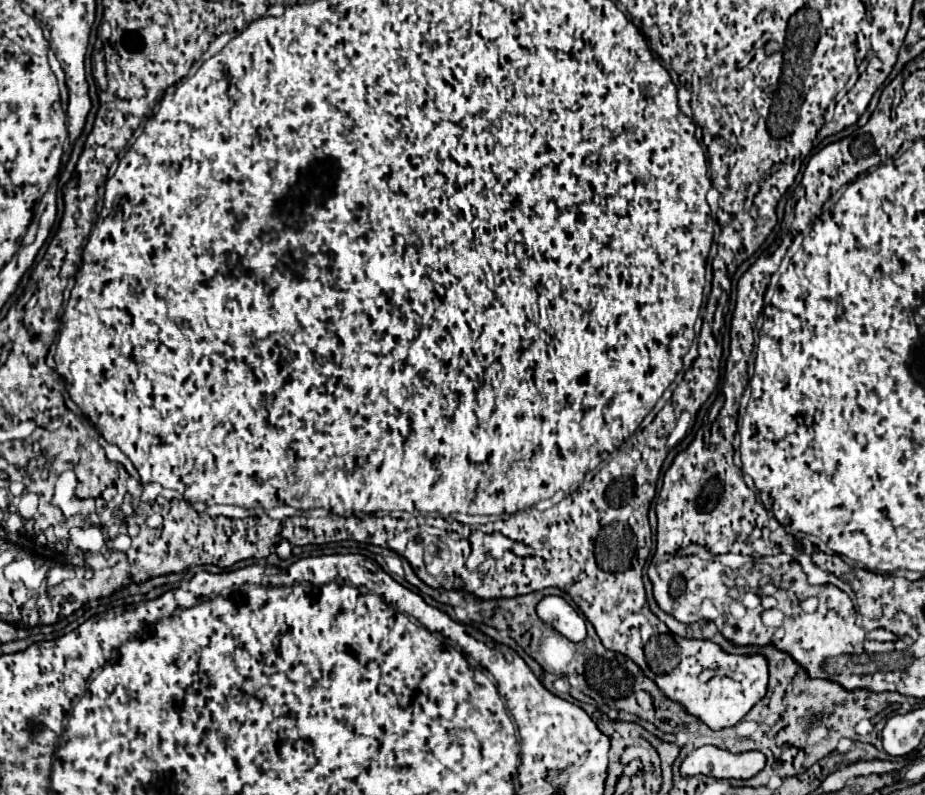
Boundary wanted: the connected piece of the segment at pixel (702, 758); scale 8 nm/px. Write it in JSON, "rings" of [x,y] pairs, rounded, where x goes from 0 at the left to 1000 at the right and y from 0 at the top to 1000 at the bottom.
{"rings":[[[761,937],[761,940],[755,940],[752,945],[748,945],[735,962],[735,975],[737,977],[748,977],[748,975],[765,975],[765,977],[772,977],[772,980],[811,980],[815,975],[819,975],[828,962],[828,952],[822,947],[822,945],[806,945],[806,947],[800,947],[800,950],[794,950],[789,945],[783,945],[783,942],[776,942],[776,940],[770,940],[770,937]]]}

